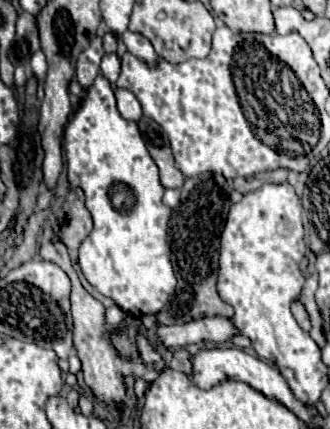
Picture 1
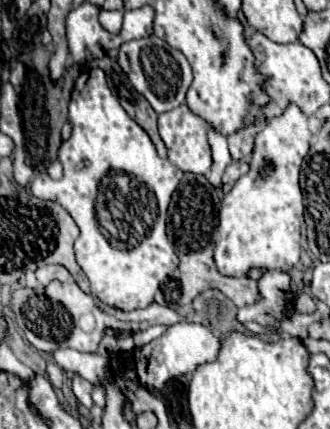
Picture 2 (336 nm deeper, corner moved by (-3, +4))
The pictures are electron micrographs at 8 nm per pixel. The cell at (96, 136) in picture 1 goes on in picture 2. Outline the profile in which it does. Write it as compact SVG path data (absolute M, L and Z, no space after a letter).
M100 68L76 78L68 120L72 134L58 150L64 176L60 180L32 180L30 192L36 198L58 202L78 224L80 236L74 242L76 262L88 276L92 294L120 310L144 308L154 300L160 282L178 268L174 242L166 236L166 208L184 172L160 160L148 134L126 114L118 98L110 92L106 74Z

